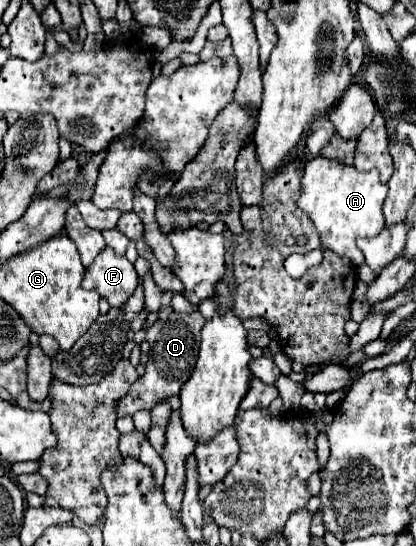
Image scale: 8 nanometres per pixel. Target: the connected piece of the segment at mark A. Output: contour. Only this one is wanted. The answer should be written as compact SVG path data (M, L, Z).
M314 157L304 167L302 195L298 199L298 209L308 213L318 229L324 249L334 251L340 257L348 257L354 267L364 263L362 251L356 247L360 237L376 237L384 229L382 203L388 195L388 187L380 183L376 171L360 173L344 163L332 163L332 159Z

